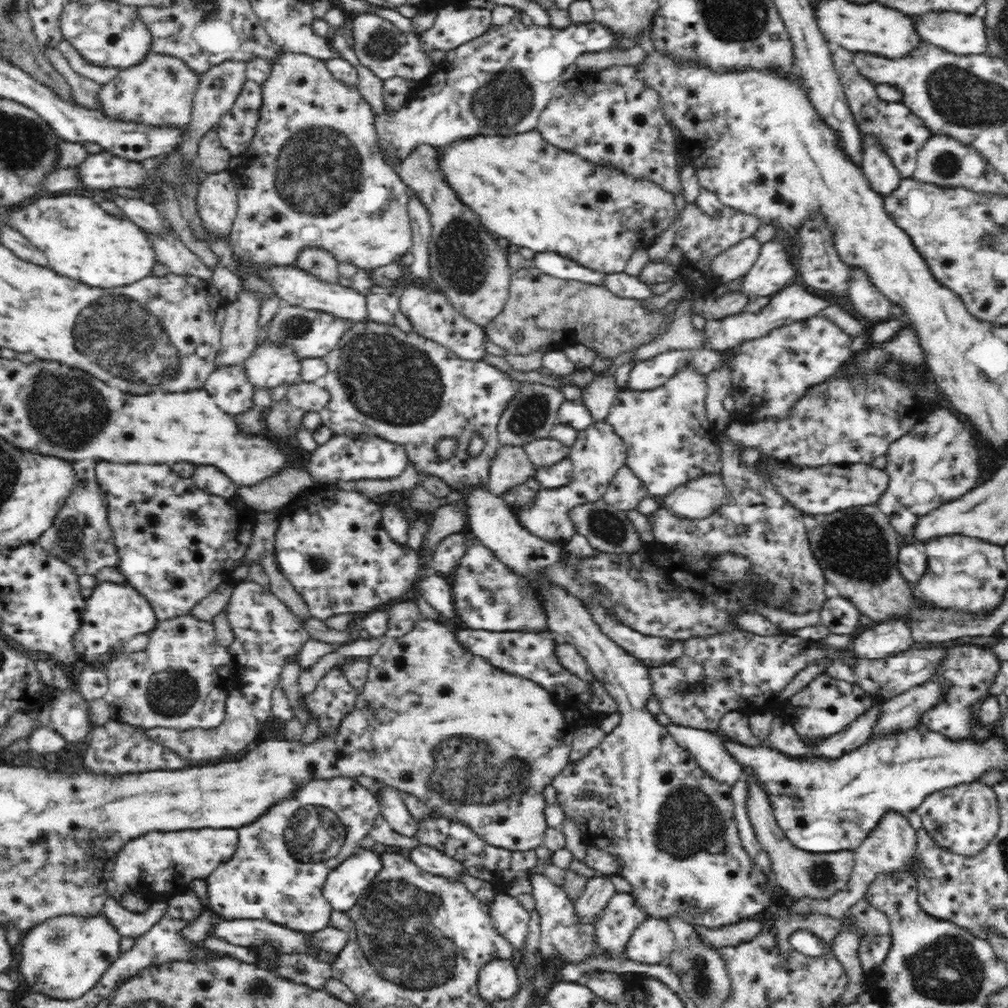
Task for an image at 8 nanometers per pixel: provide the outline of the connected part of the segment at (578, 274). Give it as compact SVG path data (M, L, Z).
M537 252L535 265L538 269L561 279L576 279L591 285L602 286L606 284L609 273L592 270L582 266L581 263L570 260L556 252Z

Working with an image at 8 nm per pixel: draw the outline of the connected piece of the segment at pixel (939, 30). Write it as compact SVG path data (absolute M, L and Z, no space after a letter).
M928 10L924 14L911 15L908 18L922 43L955 54L986 54L984 22L976 14L965 14L956 10Z

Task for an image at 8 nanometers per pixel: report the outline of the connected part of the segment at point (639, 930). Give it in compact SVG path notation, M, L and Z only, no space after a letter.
M649 917L633 930L624 958L648 964L663 963L675 945L676 937L668 921Z

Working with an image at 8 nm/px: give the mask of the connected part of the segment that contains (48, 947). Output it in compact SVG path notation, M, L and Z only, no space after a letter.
M103 914L92 918L72 915L50 918L19 934L17 969L24 976L25 984L30 991L58 1000L74 1000L84 996L88 990L92 990L106 972L108 965L120 956L120 939L121 937L115 933L113 926Z

